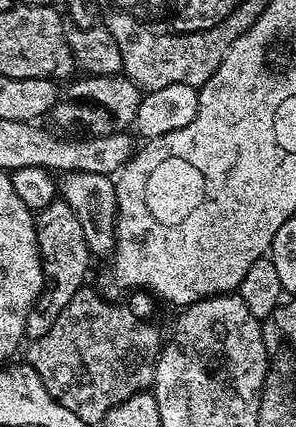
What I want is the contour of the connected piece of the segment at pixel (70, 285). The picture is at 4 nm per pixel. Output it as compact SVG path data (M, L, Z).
M57 199L50 206L46 206L36 217L36 241L40 251L40 261L44 263L44 289L36 300L36 305L30 310L26 318L25 337L29 341L42 338L58 322L58 314L66 310L70 298L79 288L85 287L88 276L88 260L90 253L86 234L82 234L82 226L78 218L74 218L74 210L62 199Z

